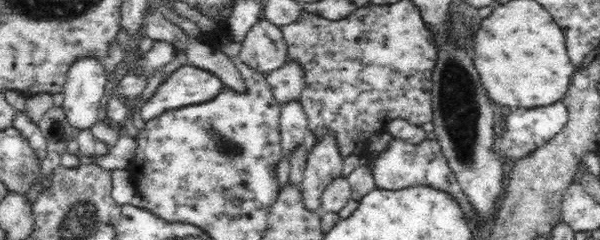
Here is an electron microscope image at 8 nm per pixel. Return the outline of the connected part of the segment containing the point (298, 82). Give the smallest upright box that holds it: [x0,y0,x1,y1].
[266,61,305,105]

